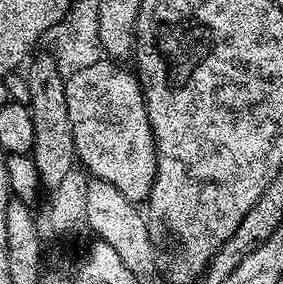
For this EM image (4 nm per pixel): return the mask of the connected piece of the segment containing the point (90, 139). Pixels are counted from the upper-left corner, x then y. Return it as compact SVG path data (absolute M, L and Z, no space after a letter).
M100 57L95 64L89 65L88 68L81 69L66 78L65 85L65 105L69 105L69 121L73 125L73 141L75 142L75 153L80 164L87 166L87 175L105 181L109 185L114 185L116 189L121 189L121 193L125 193L125 197L130 203L136 205L142 204L149 197L151 186L155 180L157 171L157 153L155 152L155 138L153 137L153 129L149 125L149 113L147 106L143 100L143 87L139 84L136 72L134 70L126 71L126 66L120 65L118 62L112 61L106 57Z

